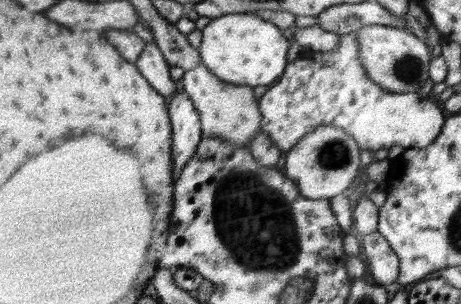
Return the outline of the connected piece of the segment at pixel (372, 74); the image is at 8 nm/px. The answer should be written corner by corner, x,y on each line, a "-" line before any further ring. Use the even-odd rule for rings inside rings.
364,24
356,30
359,57
367,75
384,90
394,93
416,92
428,82
429,64
434,54
428,52
428,45
406,29

